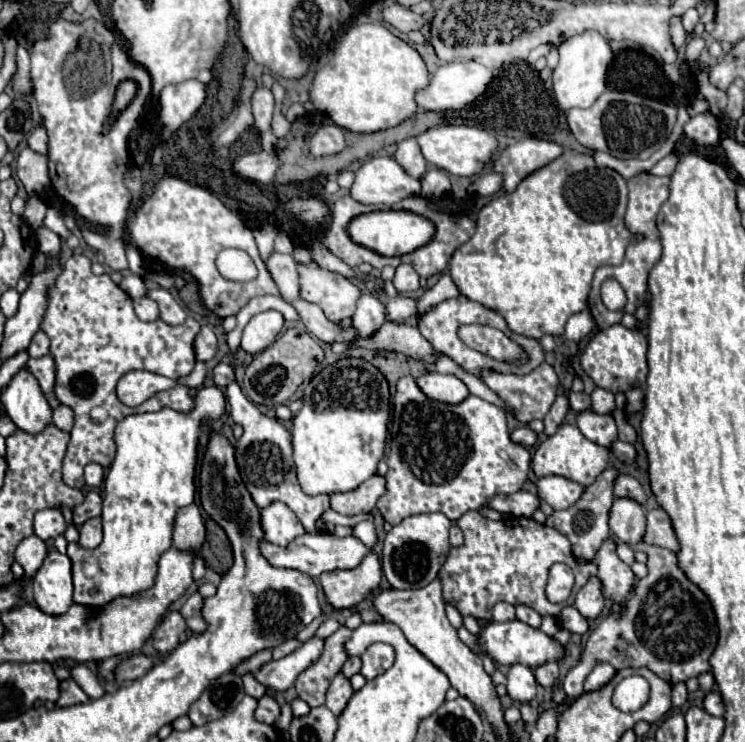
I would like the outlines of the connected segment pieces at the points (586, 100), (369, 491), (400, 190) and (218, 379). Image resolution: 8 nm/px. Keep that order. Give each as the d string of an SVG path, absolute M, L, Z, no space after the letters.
M589 30L559 44L559 64L553 70L553 94L561 110L589 108L605 90L605 72L613 58L609 44L601 34Z
M381 474L371 476L359 488L351 492L331 494L331 508L339 514L361 514L371 512L377 500L387 492L387 480Z
M375 156L367 160L357 172L355 172L355 182L351 186L351 198L355 198L361 204L383 204L391 206L407 196L417 196L421 190L421 184L417 178L411 178L393 158L389 156Z
M219 362L219 364L213 368L213 382L215 382L219 388L227 386L233 378L235 378L235 376L233 376L233 368L231 368L227 362Z

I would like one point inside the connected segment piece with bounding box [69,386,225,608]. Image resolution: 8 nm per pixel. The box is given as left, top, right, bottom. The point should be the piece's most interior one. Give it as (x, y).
(153, 475)

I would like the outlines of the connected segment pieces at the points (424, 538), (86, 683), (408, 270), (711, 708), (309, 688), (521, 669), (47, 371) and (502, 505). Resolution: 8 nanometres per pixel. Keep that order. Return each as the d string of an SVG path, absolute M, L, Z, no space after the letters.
M417 514L417 516L405 518L401 524L393 526L387 532L381 566L383 566L385 578L393 588L417 590L437 578L439 568L443 566L447 552L451 548L449 526L451 522L445 514Z
M77 664L73 670L71 670L71 678L85 690L85 694L89 698L101 698L105 694L103 686L99 684L99 680L95 678L95 674L85 666L85 664Z
M401 264L395 272L393 284L399 294L415 294L419 290L419 276L409 264Z
M709 692L705 696L705 710L713 716L723 716L725 714L725 702L719 692Z
M339 626L339 630L325 640L325 648L319 660L315 660L307 670L303 670L303 674L299 674L295 682L297 694L311 708L325 704L325 690L335 678L335 674L339 674L343 662L347 660L347 638L351 638L351 630L347 626Z
M513 664L507 674L507 694L515 702L529 702L535 696L537 680L533 670L523 664Z
M47 354L43 358L29 358L27 368L39 380L43 394L49 394L53 390L53 384L55 384L55 360L51 358L51 354Z
M519 490L515 494L509 494L509 496L495 496L489 506L497 512L509 512L513 516L527 516L531 518L531 514L539 508L539 498L531 492L525 492L525 490Z

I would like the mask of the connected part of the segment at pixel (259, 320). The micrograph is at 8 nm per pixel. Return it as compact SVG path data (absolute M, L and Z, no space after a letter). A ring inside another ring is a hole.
M265 310L249 320L249 324L243 330L241 348L249 354L257 354L265 350L277 334L283 330L283 316L277 310Z

